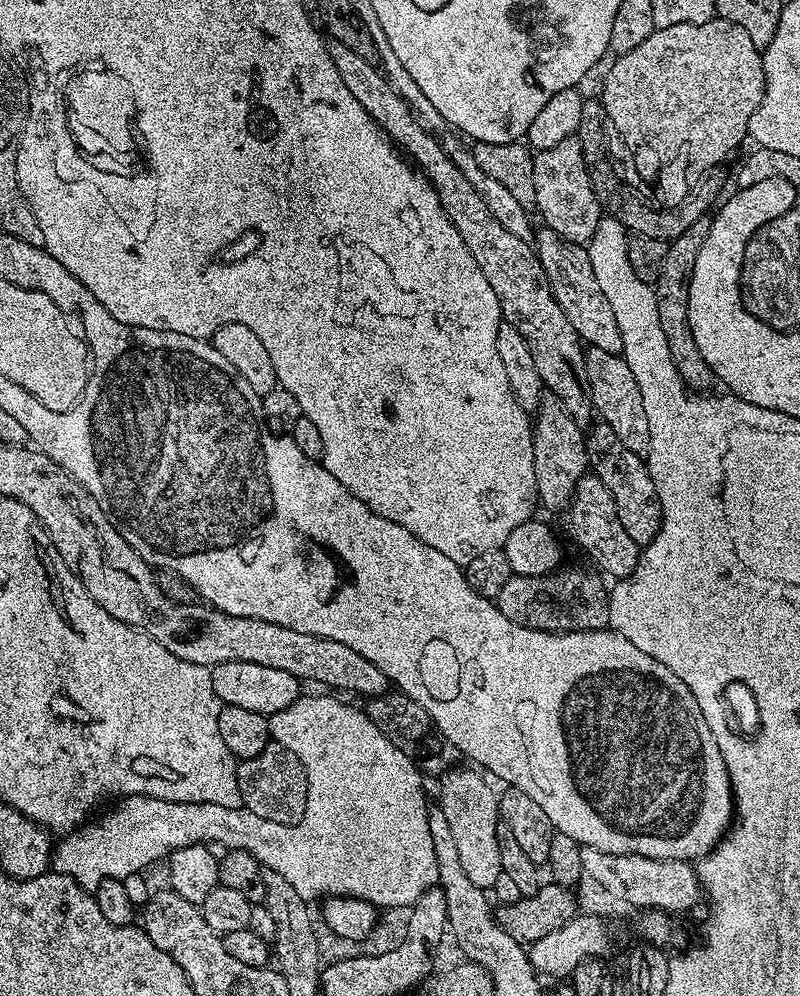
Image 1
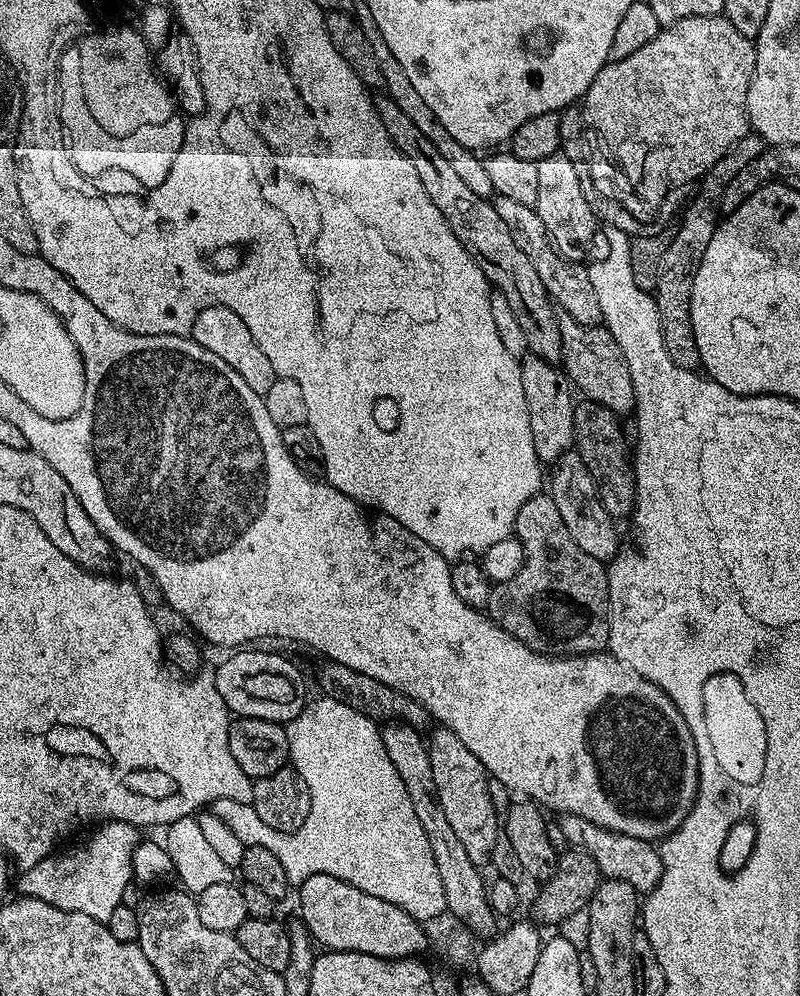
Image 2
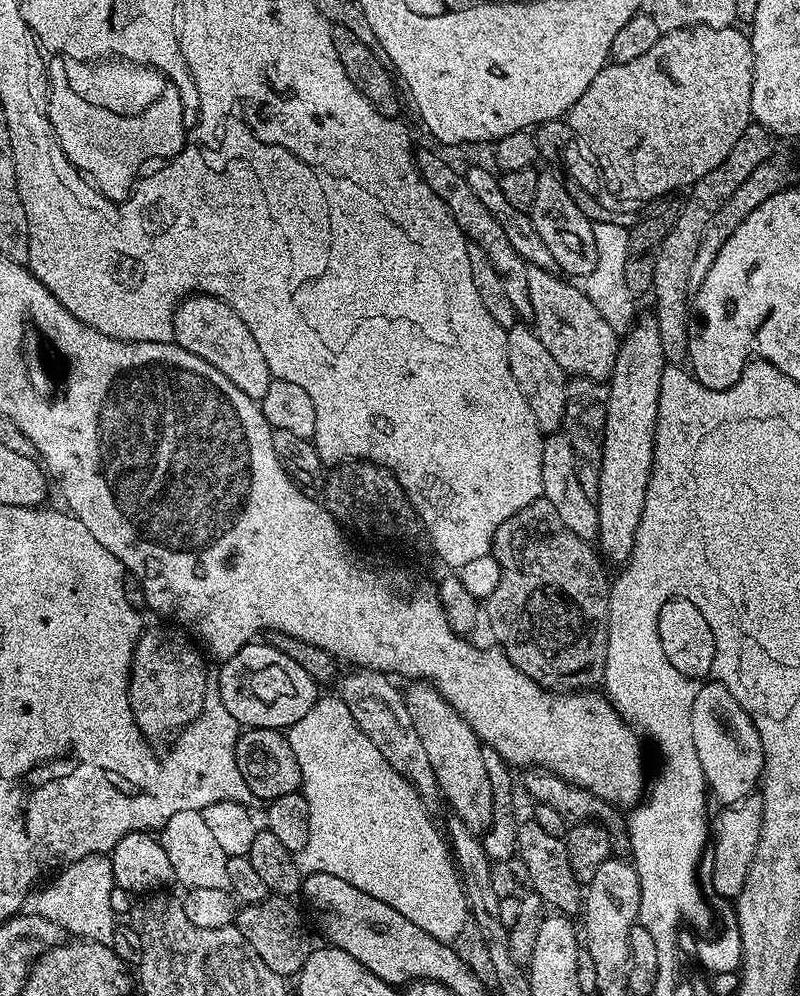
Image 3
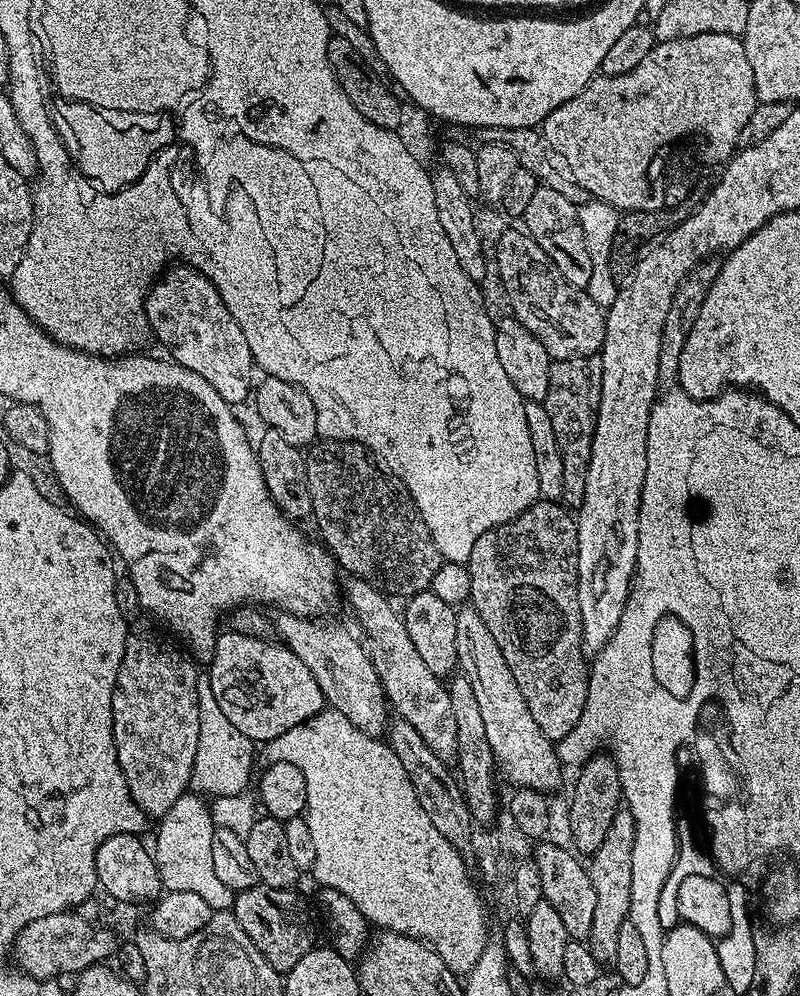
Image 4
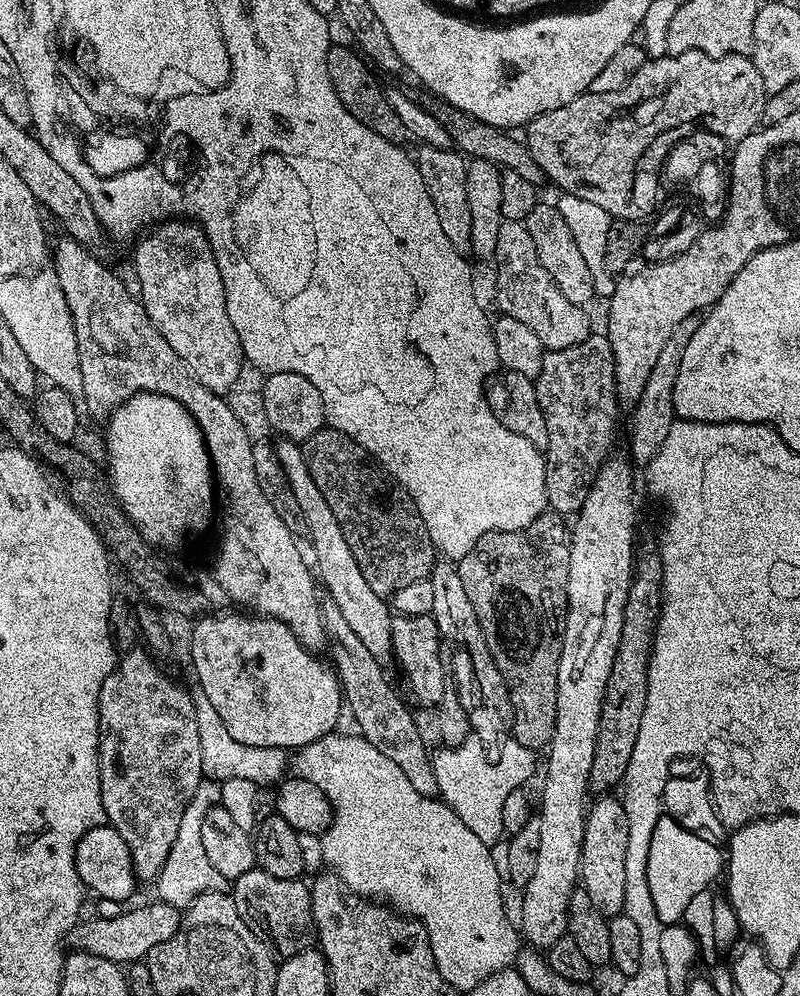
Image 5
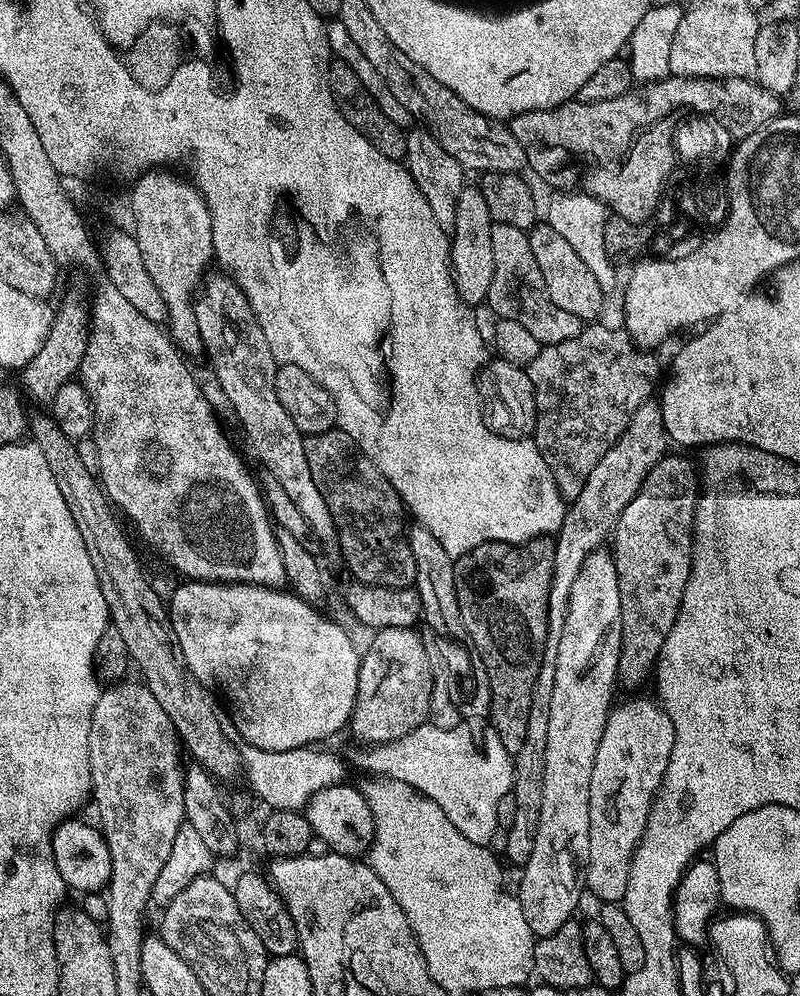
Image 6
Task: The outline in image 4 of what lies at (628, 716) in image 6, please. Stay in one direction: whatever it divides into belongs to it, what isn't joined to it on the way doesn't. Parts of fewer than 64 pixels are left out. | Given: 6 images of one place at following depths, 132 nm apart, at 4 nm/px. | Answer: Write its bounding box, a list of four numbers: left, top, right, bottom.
[587,810,634,966]

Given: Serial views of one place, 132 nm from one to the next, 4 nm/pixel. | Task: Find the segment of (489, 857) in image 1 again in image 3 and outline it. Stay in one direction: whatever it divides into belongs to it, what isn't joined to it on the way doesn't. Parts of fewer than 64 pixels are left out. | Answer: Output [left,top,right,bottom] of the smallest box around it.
[403,682,492,834]

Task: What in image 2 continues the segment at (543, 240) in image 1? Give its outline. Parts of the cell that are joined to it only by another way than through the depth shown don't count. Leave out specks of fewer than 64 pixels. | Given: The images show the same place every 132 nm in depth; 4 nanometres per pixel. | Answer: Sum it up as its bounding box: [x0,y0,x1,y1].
[494,196,602,326]

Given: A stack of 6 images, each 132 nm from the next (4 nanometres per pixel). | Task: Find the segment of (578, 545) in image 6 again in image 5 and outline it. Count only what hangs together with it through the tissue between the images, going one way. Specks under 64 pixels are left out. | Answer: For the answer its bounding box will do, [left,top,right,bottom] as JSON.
[627,315,700,466]

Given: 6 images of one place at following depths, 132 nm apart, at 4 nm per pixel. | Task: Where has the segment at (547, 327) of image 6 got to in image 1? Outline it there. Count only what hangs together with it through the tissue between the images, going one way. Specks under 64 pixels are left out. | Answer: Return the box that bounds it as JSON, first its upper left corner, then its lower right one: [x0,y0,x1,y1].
[584,348,650,454]

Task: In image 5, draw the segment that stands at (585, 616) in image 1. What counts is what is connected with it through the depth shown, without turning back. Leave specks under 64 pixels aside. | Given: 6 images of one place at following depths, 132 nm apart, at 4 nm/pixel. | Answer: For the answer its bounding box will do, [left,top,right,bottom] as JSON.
[458,510,572,750]

